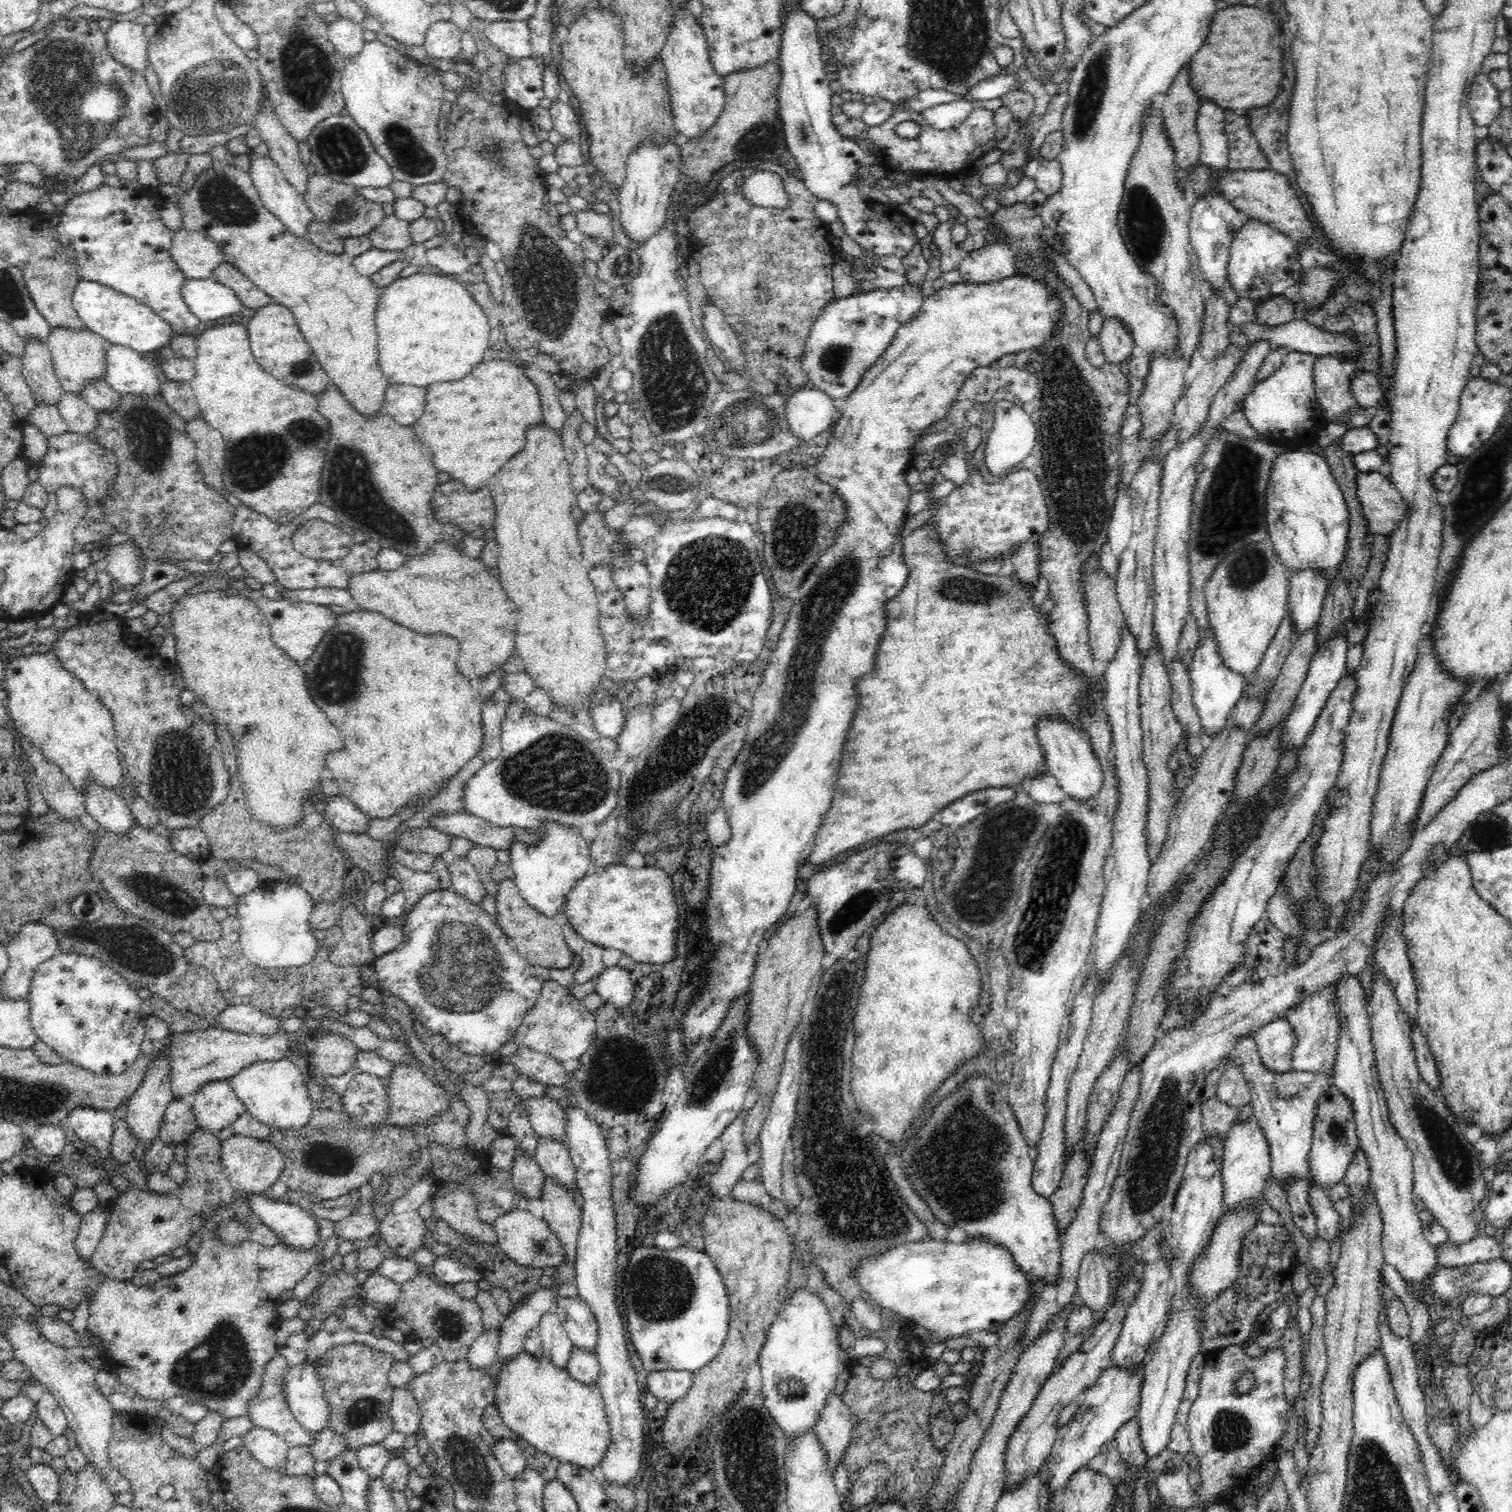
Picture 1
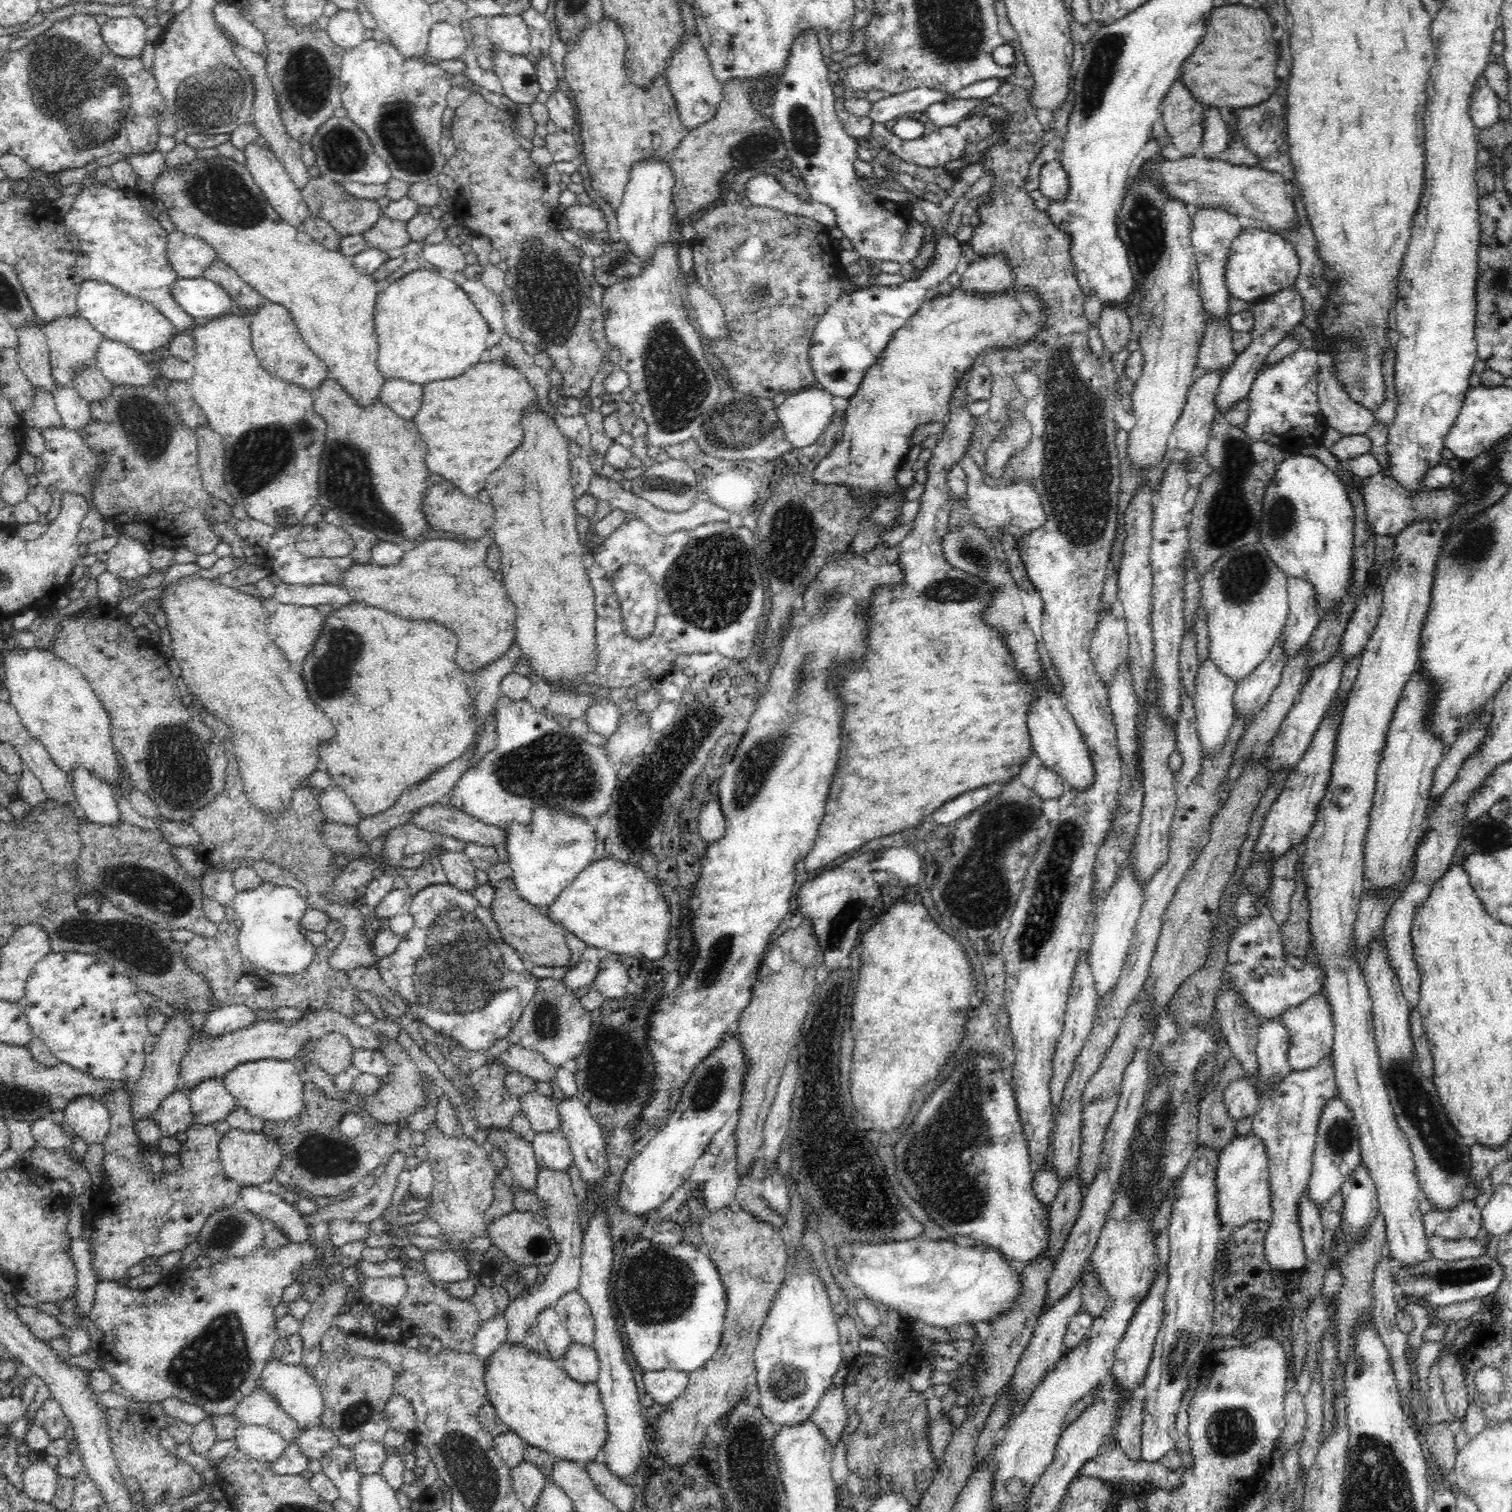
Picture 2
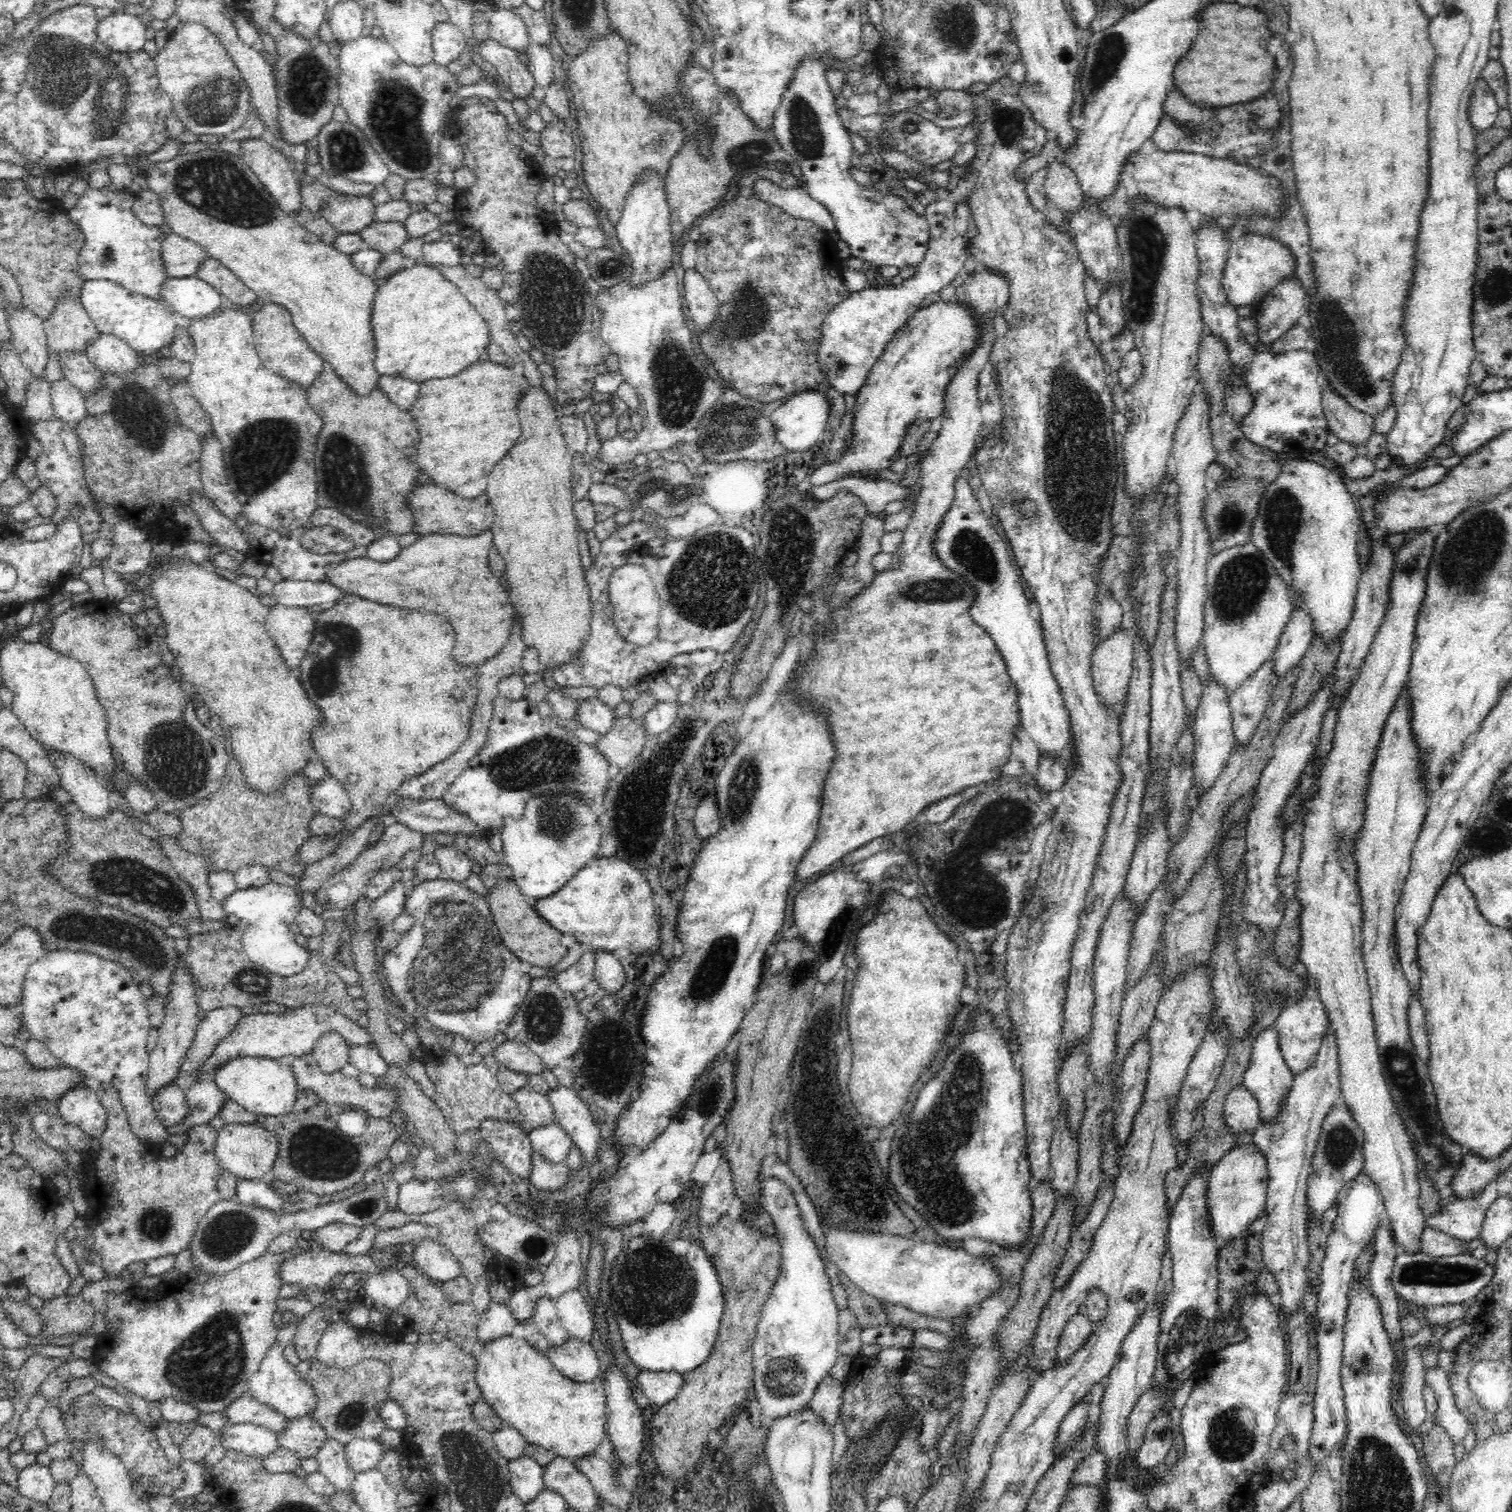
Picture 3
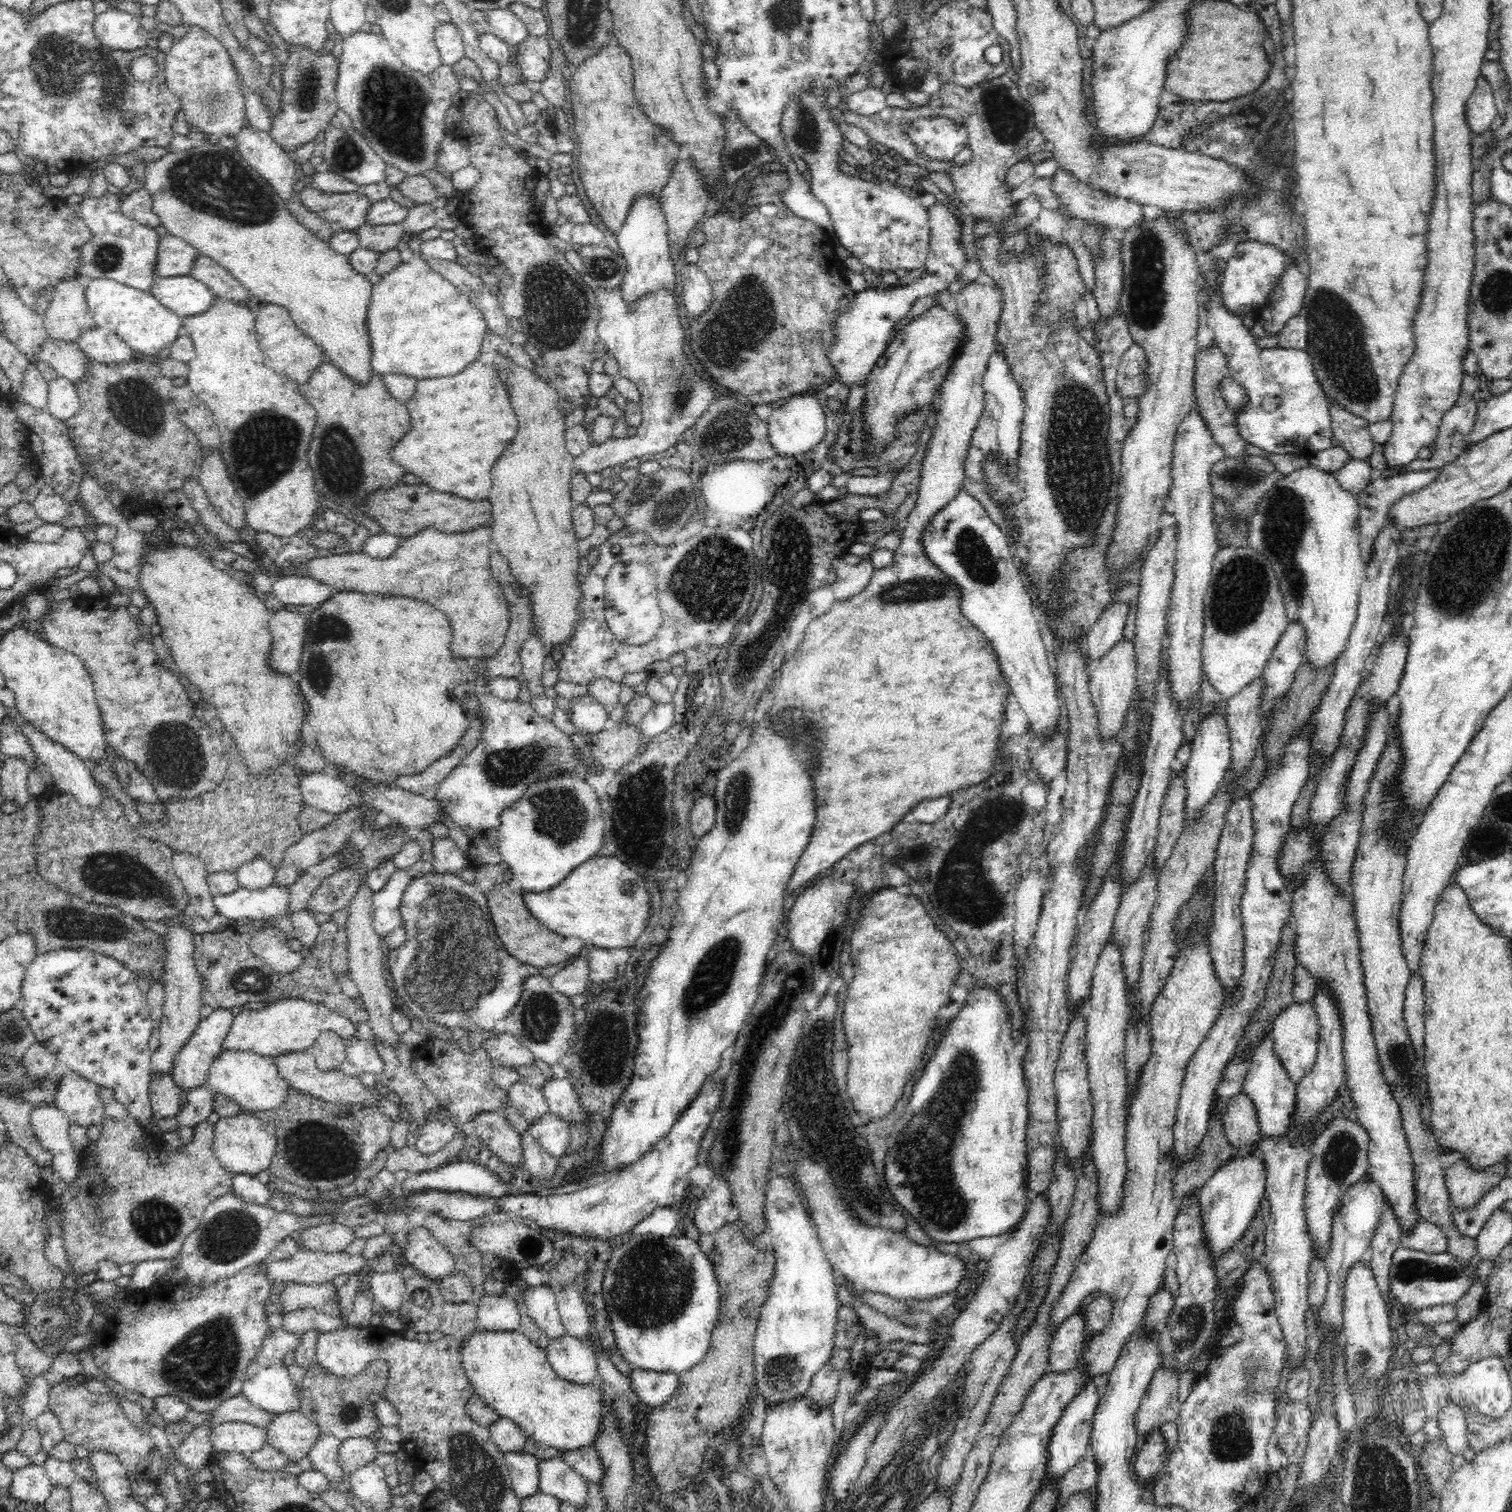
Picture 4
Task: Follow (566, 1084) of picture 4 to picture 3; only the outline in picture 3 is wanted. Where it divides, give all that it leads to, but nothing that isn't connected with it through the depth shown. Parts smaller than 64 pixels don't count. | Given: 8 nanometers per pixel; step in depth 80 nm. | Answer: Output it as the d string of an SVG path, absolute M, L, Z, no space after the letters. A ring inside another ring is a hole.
M558 1085L546 1095L552 1105L555 1121L562 1125L579 1148L583 1164L591 1167L597 1161L596 1149L601 1138L589 1106L572 1087Z

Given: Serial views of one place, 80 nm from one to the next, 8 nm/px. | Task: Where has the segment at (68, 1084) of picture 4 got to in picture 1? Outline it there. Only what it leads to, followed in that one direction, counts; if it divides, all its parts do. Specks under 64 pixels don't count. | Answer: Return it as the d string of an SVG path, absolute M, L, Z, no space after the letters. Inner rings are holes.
M92 1107L72 1109L65 1118L78 1138L98 1150L109 1150L114 1132L113 1113Z

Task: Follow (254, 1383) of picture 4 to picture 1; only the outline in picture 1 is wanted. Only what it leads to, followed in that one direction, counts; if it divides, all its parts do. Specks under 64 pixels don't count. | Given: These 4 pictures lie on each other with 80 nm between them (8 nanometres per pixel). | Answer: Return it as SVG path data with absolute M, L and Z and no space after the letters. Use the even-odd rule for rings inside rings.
M310 1362L288 1367L283 1389L295 1419L309 1433L316 1434L328 1426L330 1407L324 1389Z

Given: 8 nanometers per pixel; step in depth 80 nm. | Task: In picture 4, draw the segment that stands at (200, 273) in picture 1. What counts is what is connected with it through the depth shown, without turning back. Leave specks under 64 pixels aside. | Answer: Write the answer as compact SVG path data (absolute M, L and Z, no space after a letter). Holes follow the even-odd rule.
M172 235L161 237L156 258L156 277L188 276L200 252Z

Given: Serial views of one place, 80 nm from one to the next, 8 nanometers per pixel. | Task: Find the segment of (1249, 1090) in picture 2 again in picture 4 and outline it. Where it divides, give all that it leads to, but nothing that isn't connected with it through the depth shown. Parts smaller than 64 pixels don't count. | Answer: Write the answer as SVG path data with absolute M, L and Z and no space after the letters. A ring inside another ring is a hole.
M1244 1092L1236 1094L1222 1116L1224 1132L1229 1144L1236 1150L1242 1146L1256 1147L1260 1138L1259 1122L1255 1104Z

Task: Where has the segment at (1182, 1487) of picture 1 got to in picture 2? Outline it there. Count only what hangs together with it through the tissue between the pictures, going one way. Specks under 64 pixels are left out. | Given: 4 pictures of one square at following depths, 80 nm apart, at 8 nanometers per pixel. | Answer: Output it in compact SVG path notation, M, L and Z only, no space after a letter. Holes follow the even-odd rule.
M1112 1439L1104 1442L1100 1452L1080 1468L1077 1476L1099 1478L1108 1482L1122 1479L1142 1482L1152 1479L1157 1489L1169 1490L1172 1494L1175 1486L1181 1483L1185 1470L1186 1467L1179 1463L1168 1469L1160 1461L1134 1461L1124 1454L1116 1444L1116 1439Z

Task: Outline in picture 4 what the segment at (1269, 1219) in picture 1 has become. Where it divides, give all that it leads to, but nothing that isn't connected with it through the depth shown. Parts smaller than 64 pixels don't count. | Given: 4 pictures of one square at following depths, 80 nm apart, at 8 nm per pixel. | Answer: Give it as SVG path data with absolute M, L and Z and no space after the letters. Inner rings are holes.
M1256 1149L1239 1159L1230 1161L1231 1159L1232 1157L1225 1161L1201 1187L1196 1189L1200 1204L1200 1217L1202 1217L1202 1233L1204 1233L1208 1253L1214 1259L1214 1267L1215 1263L1228 1250L1231 1250L1231 1247L1244 1235L1245 1230L1248 1230L1248 1226L1250 1226L1258 1208L1260 1208L1260 1201L1265 1195L1267 1170L1262 1161L1262 1156L1258 1154Z

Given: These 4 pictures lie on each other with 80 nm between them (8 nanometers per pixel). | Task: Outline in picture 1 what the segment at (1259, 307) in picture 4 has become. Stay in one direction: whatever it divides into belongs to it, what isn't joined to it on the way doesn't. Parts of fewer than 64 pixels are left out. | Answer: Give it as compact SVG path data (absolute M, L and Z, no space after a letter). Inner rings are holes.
M1252 216L1245 217L1244 226L1241 226L1232 239L1230 257L1227 266L1227 279L1239 298L1246 298L1252 302L1267 297L1268 295L1283 295L1284 291L1298 283L1301 276L1297 243L1291 241L1285 234L1274 230L1271 226L1254 220Z

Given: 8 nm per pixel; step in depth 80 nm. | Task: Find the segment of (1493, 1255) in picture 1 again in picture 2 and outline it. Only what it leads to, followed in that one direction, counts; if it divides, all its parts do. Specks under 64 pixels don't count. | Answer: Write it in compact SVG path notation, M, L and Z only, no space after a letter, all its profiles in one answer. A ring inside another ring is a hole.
M1438 1236L1428 1238L1428 1251L1433 1258L1438 1260L1456 1261L1482 1258L1488 1255L1488 1248L1489 1244L1484 1245L1476 1239L1448 1240Z

